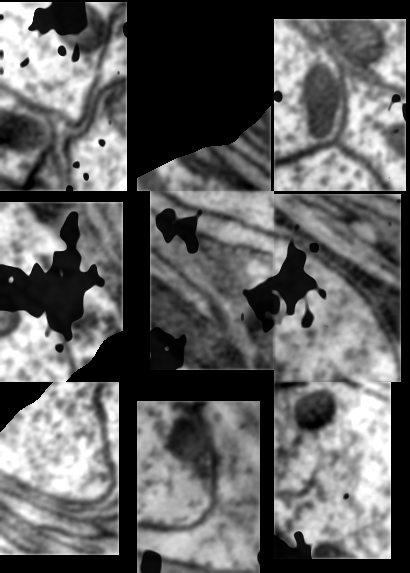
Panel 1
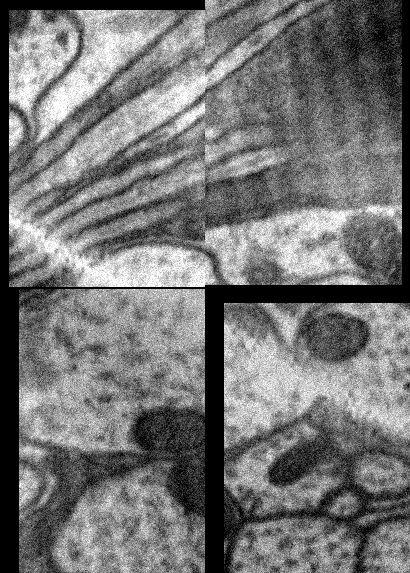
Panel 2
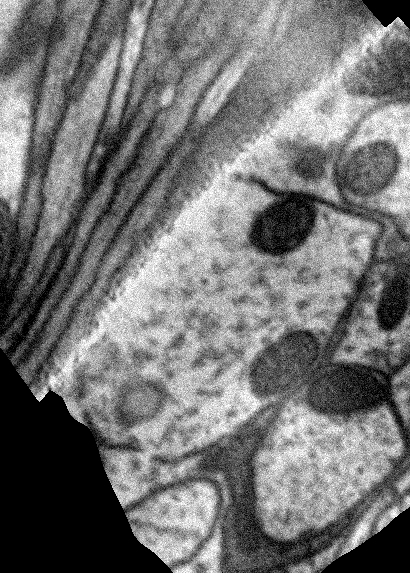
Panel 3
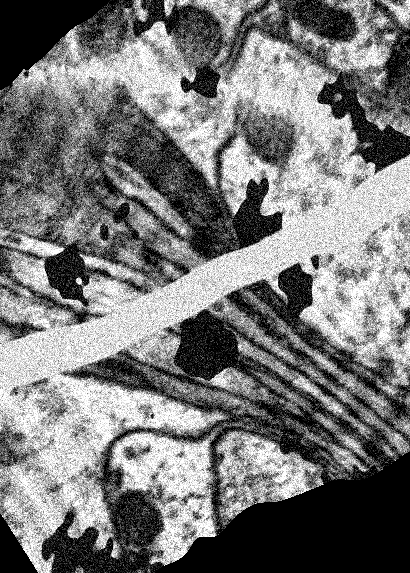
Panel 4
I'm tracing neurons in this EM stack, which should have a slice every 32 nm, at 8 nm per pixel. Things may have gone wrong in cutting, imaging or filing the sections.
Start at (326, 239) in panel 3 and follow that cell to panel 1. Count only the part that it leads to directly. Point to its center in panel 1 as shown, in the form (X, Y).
(368, 496)

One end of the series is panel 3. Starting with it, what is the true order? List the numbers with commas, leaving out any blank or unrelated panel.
3, 2, 4, 1

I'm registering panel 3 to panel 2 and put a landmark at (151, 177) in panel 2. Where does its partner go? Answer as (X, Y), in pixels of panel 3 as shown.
(125, 171)

